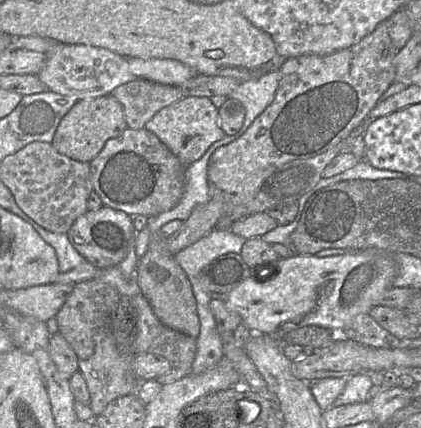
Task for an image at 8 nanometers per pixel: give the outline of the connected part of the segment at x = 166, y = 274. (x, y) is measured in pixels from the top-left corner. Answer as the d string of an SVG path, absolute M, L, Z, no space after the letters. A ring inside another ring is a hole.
M159 232L151 236L147 250L138 258L135 279L141 293L146 297L154 314L163 325L192 338L198 337L200 322L191 284L173 255L167 252L165 239L160 236Z

